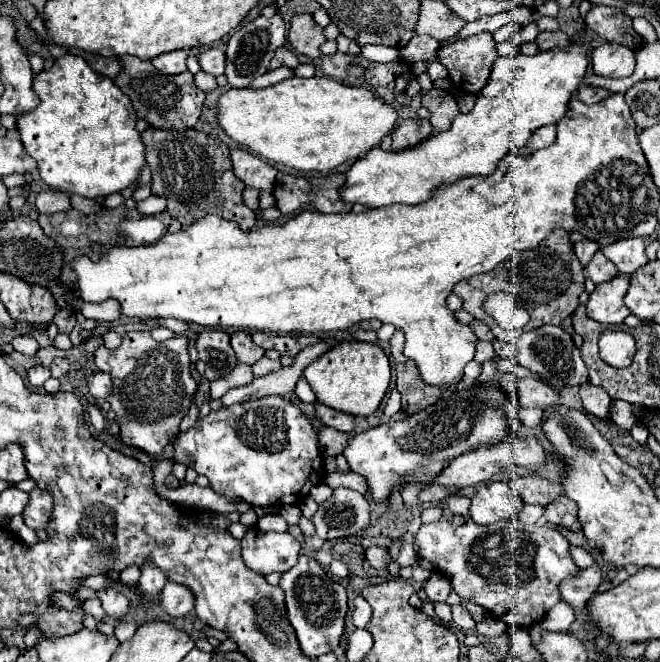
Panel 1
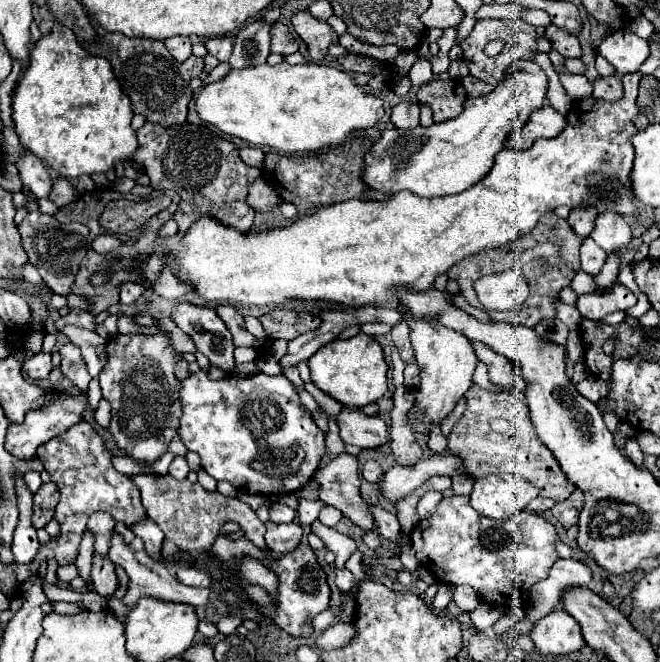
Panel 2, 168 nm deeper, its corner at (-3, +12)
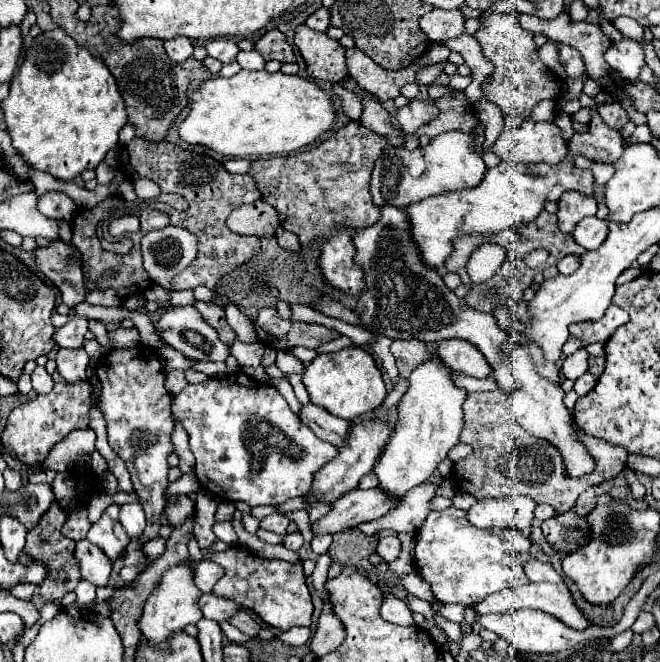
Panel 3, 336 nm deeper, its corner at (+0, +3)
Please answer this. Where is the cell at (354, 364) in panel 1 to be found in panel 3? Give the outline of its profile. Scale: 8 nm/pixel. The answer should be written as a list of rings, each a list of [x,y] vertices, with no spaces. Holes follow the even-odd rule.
[[[346,347],[336,353],[318,355],[304,373],[304,385],[308,389],[310,401],[328,413],[352,421],[358,415],[374,411],[386,397],[386,385],[382,373],[376,367],[376,361],[362,347]]]

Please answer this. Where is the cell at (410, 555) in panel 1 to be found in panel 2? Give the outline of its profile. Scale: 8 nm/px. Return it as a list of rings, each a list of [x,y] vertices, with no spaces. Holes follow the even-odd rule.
[[[427,492],[427,494],[421,498],[421,502],[417,504],[419,516],[421,516],[421,518],[429,518],[441,500],[443,500],[441,492]]]

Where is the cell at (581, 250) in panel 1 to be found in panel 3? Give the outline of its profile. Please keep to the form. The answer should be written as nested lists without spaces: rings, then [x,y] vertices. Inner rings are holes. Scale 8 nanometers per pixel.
[[[564,193],[558,201],[558,229],[562,233],[572,233],[576,223],[588,215],[596,215],[598,205],[594,197],[586,197],[582,193]]]

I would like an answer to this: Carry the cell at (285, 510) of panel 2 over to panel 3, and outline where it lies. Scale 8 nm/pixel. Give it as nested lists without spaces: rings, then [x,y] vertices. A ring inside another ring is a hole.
[[[272,513],[272,515],[268,515],[268,517],[264,517],[264,519],[260,521],[260,527],[266,529],[266,531],[274,531],[274,533],[278,533],[278,535],[286,535],[288,523],[290,523],[290,521],[288,521],[286,515],[282,515],[282,513]]]

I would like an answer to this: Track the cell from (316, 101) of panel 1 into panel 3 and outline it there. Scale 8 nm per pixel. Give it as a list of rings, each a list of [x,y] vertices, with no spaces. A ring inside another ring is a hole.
[[[238,71],[230,79],[214,77],[194,91],[192,109],[180,125],[186,143],[200,143],[230,157],[290,155],[314,145],[320,135],[336,125],[336,109],[326,91],[314,81],[282,71]]]

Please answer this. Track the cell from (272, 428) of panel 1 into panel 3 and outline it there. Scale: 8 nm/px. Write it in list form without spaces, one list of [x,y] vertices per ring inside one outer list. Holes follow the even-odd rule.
[[[238,371],[238,373],[232,373],[232,375],[226,375],[226,377],[222,377],[222,379],[208,379],[206,383],[200,383],[200,385],[186,385],[186,387],[182,389],[182,393],[172,399],[172,419],[178,421],[178,423],[182,423],[182,427],[188,431],[190,451],[192,451],[194,457],[196,457],[194,473],[196,473],[200,485],[206,487],[210,493],[214,493],[214,495],[220,497],[220,499],[226,499],[226,501],[244,501],[244,503],[248,503],[250,507],[256,507],[256,505],[280,505],[280,503],[288,501],[290,497],[298,497],[298,495],[304,497],[304,495],[310,491],[314,473],[316,473],[322,465],[326,465],[328,461],[332,461],[332,459],[338,455],[338,449],[336,449],[334,445],[330,445],[328,441],[318,439],[318,437],[312,433],[312,429],[310,429],[308,425],[304,425],[304,423],[300,421],[300,417],[296,417],[296,415],[292,413],[292,409],[288,407],[286,399],[278,393],[276,387],[266,385],[266,383],[258,383],[258,381],[254,381],[252,377],[248,377],[248,375],[240,373],[240,371]]]

